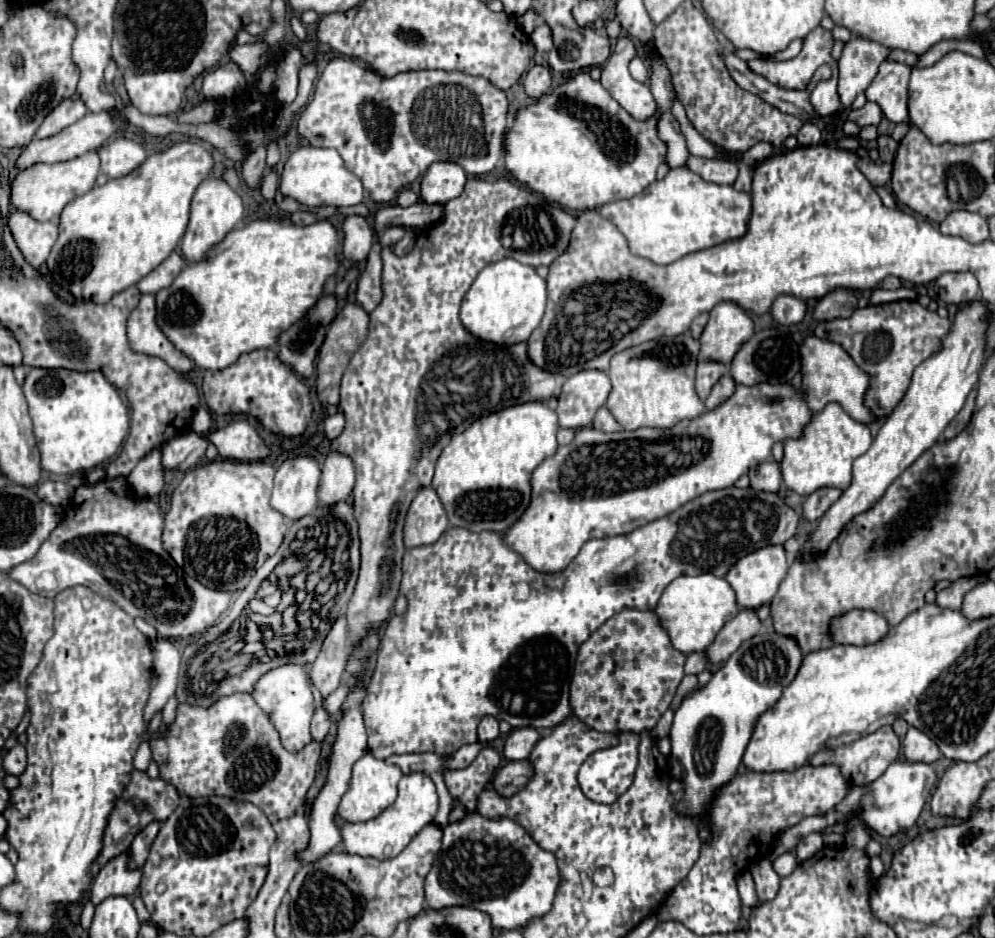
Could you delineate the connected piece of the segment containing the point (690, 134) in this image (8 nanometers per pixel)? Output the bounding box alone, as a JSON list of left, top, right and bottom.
[672,94,720,158]

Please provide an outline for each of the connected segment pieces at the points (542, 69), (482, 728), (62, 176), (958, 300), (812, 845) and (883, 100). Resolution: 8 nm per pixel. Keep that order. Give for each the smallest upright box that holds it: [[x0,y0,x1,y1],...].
[[524,66,550,98],[478,716,500,744],[12,152,100,222],[934,272,978,304],[796,834,822,862],[866,60,910,122]]

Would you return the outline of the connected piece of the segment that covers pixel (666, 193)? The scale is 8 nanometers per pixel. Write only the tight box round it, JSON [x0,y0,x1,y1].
[598,166,750,264]

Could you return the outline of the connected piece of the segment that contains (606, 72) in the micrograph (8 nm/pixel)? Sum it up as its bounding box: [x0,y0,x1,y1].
[602,38,654,120]

